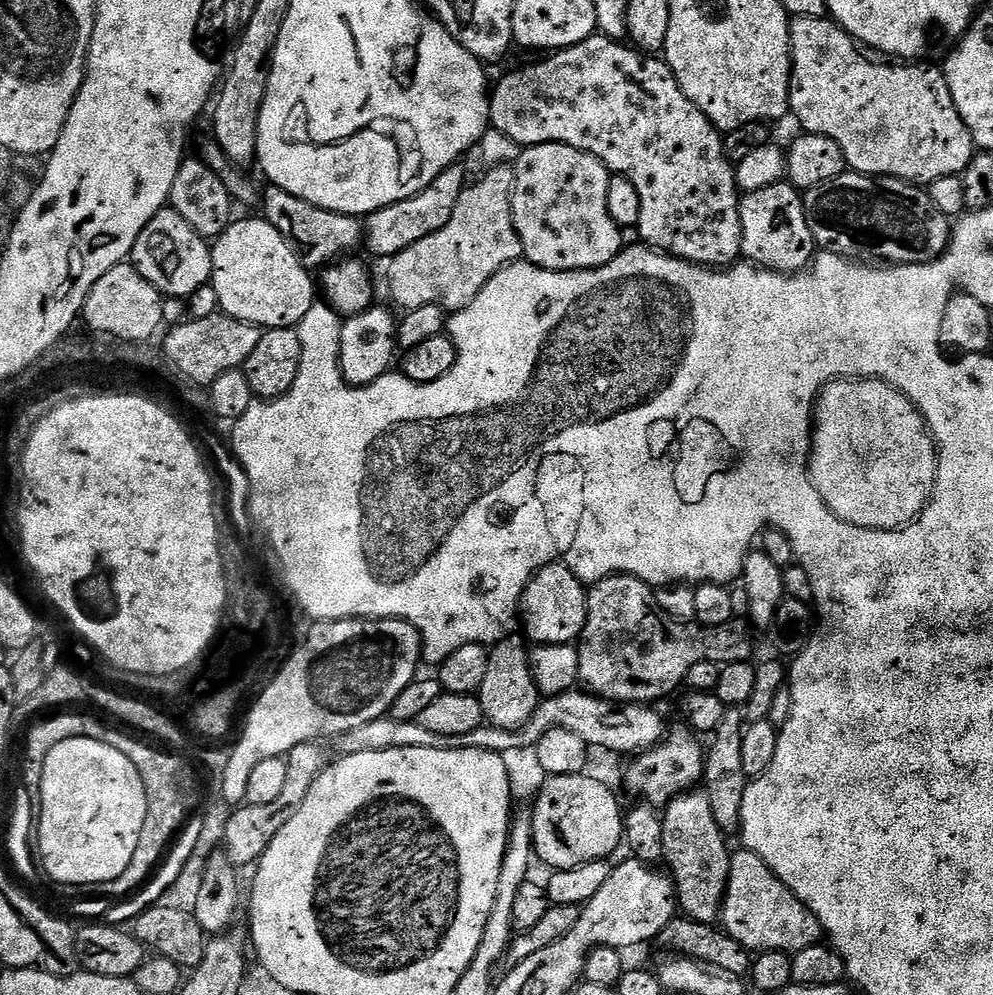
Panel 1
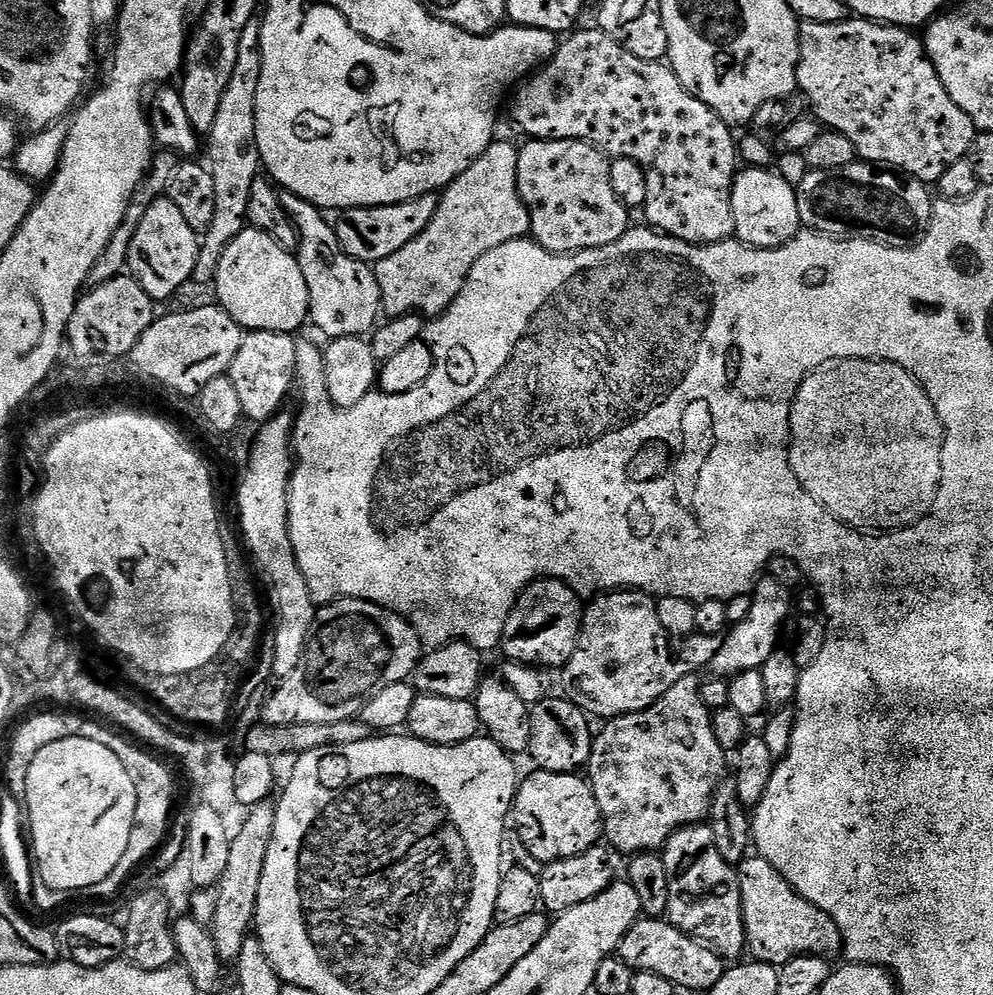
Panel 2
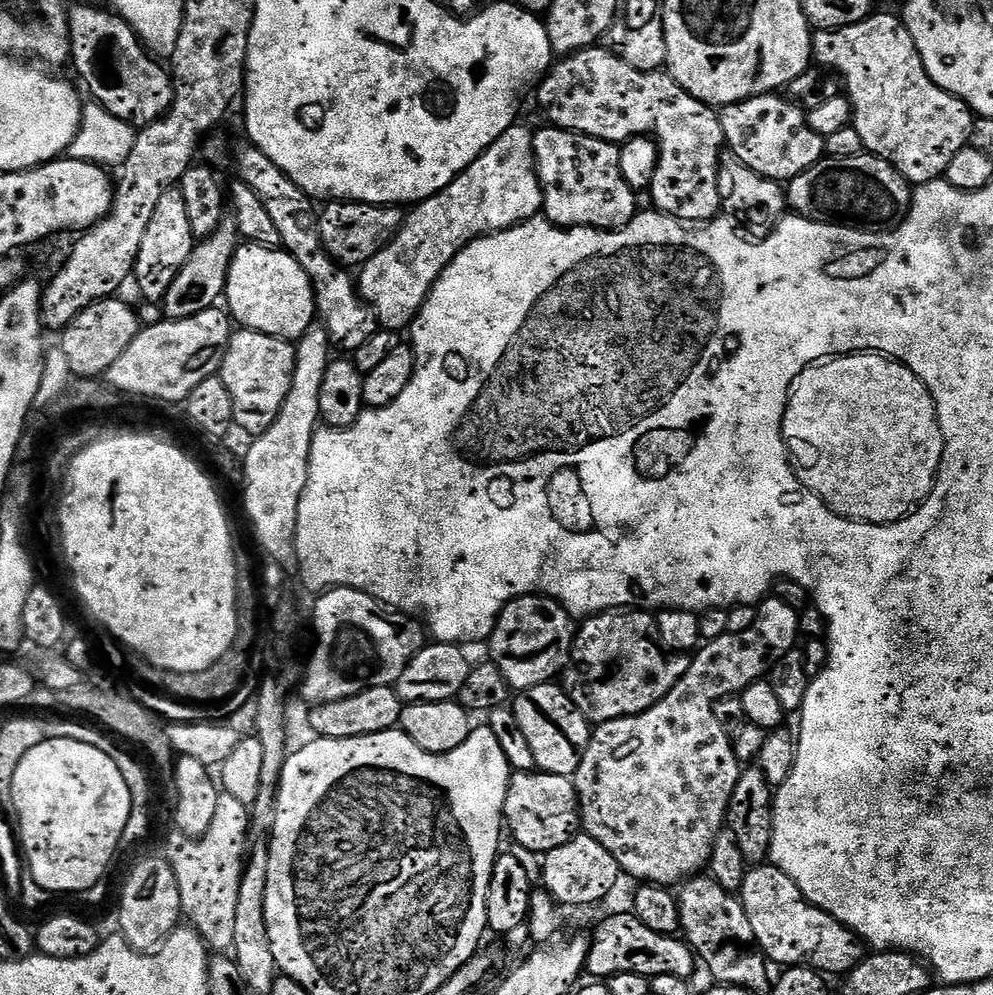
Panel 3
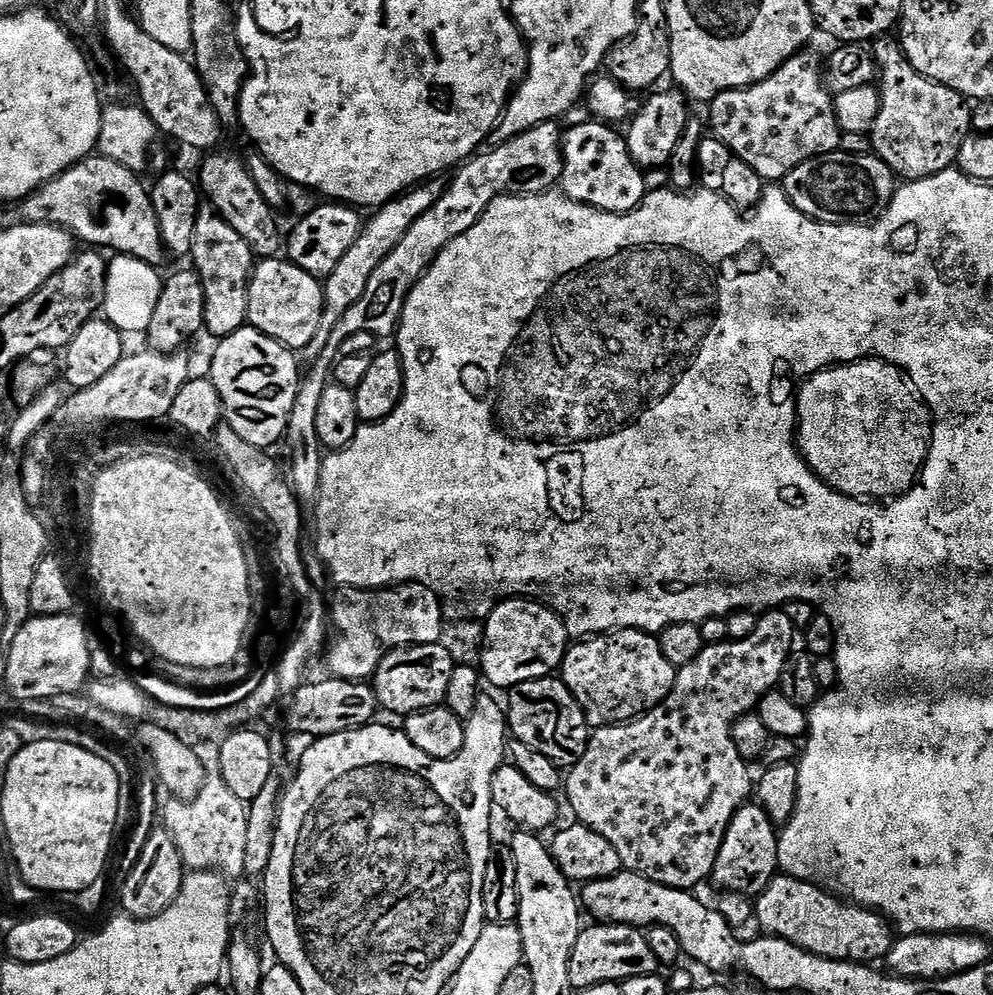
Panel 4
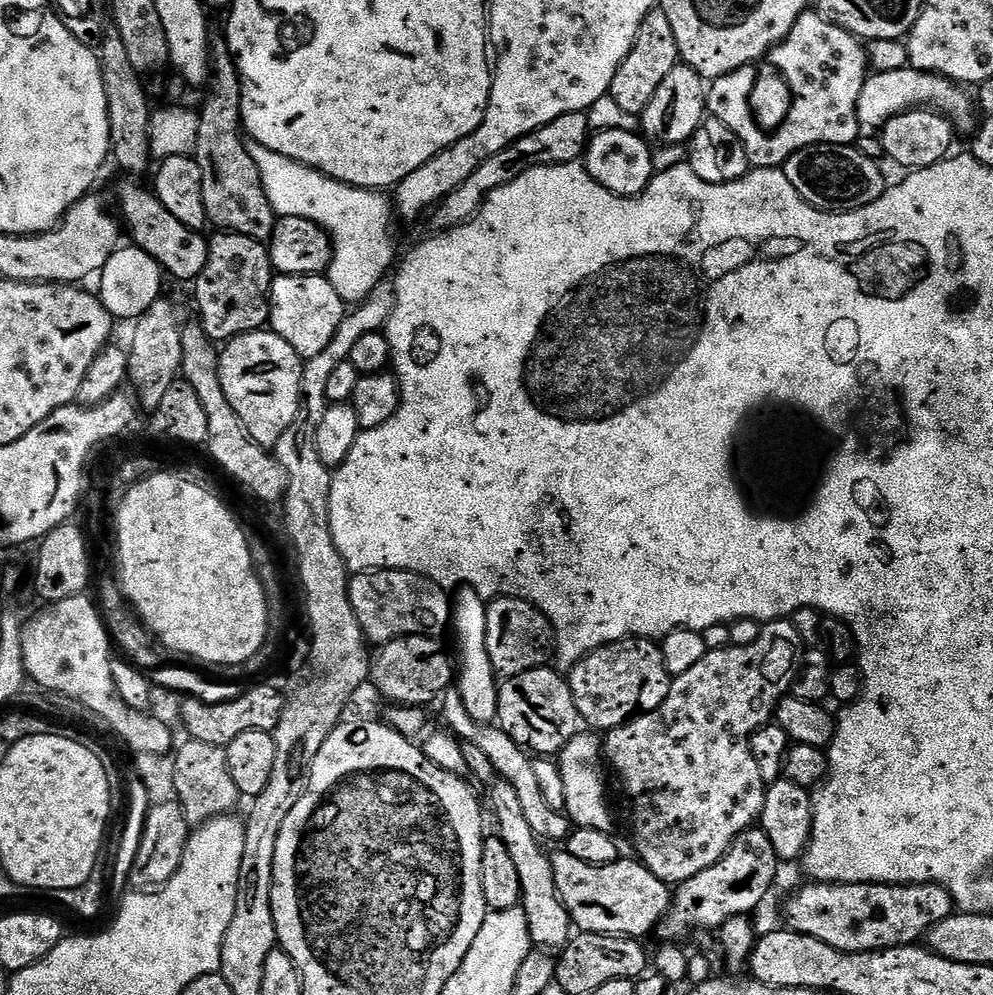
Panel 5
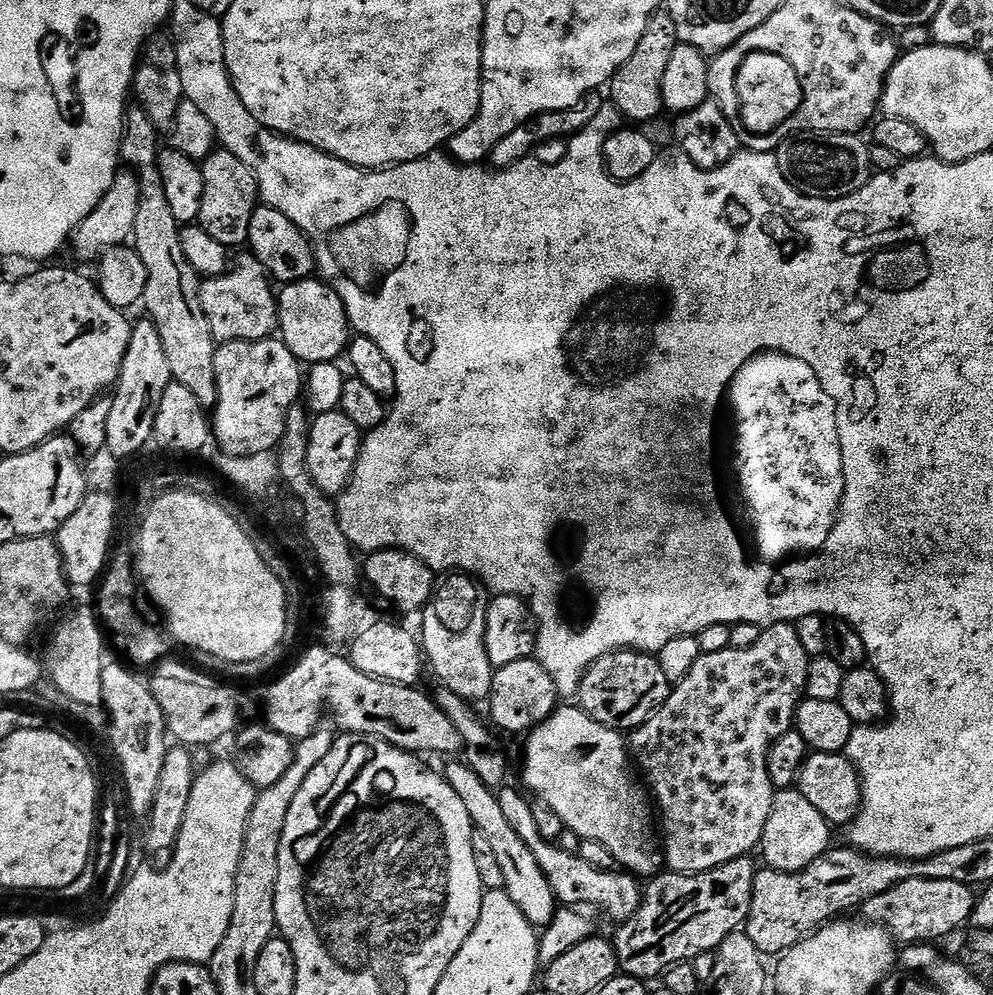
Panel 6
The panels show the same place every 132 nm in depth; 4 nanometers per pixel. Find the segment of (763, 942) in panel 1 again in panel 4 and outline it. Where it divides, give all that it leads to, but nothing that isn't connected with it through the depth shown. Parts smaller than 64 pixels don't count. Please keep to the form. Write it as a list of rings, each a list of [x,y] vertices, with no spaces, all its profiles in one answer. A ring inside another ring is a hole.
[[[778,874],[755,897],[754,907],[754,920],[760,923],[761,933],[794,942],[794,946],[802,946],[802,950],[810,950],[812,954],[835,960],[880,962],[892,949],[894,928],[887,916],[875,908],[845,902],[839,895],[808,880]]]

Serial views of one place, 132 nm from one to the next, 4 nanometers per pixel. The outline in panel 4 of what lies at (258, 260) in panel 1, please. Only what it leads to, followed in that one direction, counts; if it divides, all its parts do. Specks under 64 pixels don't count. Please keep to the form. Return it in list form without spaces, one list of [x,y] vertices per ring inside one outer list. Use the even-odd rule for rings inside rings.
[[[264,258],[257,263],[251,282],[251,308],[248,324],[293,350],[303,350],[318,334],[324,317],[324,286],[317,277],[306,274],[284,258]]]

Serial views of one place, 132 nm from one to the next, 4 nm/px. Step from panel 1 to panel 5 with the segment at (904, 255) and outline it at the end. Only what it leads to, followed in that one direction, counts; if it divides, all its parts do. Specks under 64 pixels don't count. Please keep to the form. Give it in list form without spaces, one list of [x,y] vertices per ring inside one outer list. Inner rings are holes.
[[[815,144],[795,152],[783,164],[790,186],[798,190],[800,197],[810,206],[823,212],[853,212],[862,206],[870,206],[886,191],[881,165],[866,158],[855,146],[846,144]]]

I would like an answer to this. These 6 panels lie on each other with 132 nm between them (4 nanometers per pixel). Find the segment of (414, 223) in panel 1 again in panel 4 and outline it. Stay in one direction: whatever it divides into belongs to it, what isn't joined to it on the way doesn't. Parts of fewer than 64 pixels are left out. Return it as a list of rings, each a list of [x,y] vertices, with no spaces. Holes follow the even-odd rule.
[[[320,203],[303,213],[299,217],[300,221],[293,226],[292,233],[289,236],[287,233],[286,256],[291,263],[306,270],[306,274],[317,278],[327,278],[330,274],[334,274],[334,266],[338,266],[338,262],[342,262],[346,250],[350,250],[350,246],[354,246],[362,227],[362,216],[351,204]]]

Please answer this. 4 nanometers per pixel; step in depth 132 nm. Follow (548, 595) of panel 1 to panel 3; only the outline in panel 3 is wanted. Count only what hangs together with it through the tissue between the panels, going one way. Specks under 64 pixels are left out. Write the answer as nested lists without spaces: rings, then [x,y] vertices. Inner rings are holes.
[[[539,594],[517,596],[515,600],[508,601],[502,610],[486,647],[488,647],[489,654],[492,655],[489,656],[491,663],[496,664],[498,670],[502,670],[509,689],[523,690],[555,681],[563,673],[572,660],[572,647],[576,641],[577,631],[577,621],[564,609],[560,601],[553,600],[551,596]]]

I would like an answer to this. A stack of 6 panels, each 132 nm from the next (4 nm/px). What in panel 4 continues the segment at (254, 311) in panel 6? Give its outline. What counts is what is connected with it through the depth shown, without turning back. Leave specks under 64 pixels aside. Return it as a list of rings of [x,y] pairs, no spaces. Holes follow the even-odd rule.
[[[211,206],[201,207],[196,219],[190,260],[196,263],[193,264],[194,271],[200,275],[202,290],[206,294],[204,327],[207,335],[210,334],[216,336],[215,338],[223,338],[245,327],[248,324],[248,311],[251,308],[252,275],[256,271],[258,257],[246,242],[246,238],[242,238],[242,234],[238,234],[238,230],[234,230],[234,226],[230,226],[230,222],[226,222],[226,218],[222,218],[216,213],[216,209]]]

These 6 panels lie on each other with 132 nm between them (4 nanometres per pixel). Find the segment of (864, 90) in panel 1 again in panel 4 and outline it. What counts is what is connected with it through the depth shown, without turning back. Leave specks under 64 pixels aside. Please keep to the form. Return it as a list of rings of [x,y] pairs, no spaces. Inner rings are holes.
[[[892,38],[875,41],[880,113],[872,131],[872,152],[905,181],[930,178],[953,167],[962,142],[972,132],[972,108],[962,94],[914,70],[899,43]]]

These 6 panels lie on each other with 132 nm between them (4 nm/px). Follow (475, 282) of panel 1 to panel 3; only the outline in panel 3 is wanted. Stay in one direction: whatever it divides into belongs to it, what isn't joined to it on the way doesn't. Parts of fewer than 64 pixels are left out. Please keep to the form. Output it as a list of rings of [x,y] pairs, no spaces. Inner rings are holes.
[[[523,123],[513,124],[502,138],[490,145],[475,162],[446,190],[421,200],[405,215],[404,225],[398,234],[374,258],[363,264],[358,272],[358,295],[376,314],[381,329],[403,333],[411,329],[420,308],[428,300],[432,288],[440,275],[454,262],[454,258],[467,244],[493,232],[504,232],[516,224],[523,224],[541,215],[544,207],[544,188],[540,184],[540,175],[536,172],[536,154],[534,150],[533,129],[523,128]]]

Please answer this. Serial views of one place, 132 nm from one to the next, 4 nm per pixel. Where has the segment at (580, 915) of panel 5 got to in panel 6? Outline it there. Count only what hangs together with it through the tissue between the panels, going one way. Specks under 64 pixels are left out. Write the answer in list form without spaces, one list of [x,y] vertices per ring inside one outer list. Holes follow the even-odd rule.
[[[505,786],[499,789],[502,814],[506,814],[510,826],[518,830],[518,838],[522,838],[526,846],[530,846],[530,854],[534,854],[538,866],[542,866],[542,874],[546,874],[546,882],[550,882],[550,890],[554,890],[557,901],[564,906],[593,904],[594,907],[601,908],[610,919],[616,920],[615,922],[630,919],[638,910],[642,899],[641,881],[624,870],[610,872],[598,870],[590,866],[590,862],[586,862],[580,855],[567,853],[556,842],[542,838],[542,834],[538,834],[538,822],[534,822],[529,797],[519,787],[518,789],[512,787]]]

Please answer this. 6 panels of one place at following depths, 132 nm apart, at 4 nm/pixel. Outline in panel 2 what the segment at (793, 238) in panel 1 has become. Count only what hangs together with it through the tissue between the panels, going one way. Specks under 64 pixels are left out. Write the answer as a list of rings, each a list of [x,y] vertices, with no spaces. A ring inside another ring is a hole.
[[[748,166],[737,171],[732,205],[736,219],[735,239],[752,248],[780,248],[802,231],[796,188],[771,167]]]

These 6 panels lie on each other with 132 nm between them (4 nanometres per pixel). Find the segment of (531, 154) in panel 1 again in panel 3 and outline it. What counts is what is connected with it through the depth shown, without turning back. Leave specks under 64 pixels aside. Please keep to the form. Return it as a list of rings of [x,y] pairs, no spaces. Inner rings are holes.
[[[544,126],[541,132],[537,131],[534,140],[536,154],[536,172],[540,175],[540,184],[544,188],[543,215],[551,224],[560,228],[625,228],[636,216],[637,189],[626,182],[622,174],[621,145],[611,144],[602,138],[590,138],[581,132],[571,132],[565,128]]]

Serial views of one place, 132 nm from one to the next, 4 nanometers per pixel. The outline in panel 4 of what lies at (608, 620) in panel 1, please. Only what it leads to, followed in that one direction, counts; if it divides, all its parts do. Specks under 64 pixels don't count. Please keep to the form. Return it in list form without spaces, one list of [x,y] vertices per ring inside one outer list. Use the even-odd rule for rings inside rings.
[[[618,628],[615,632],[606,632],[573,643],[564,655],[562,679],[570,694],[574,694],[580,709],[584,711],[589,729],[595,730],[606,728],[609,724],[634,720],[650,709],[657,708],[670,694],[677,671],[673,664],[666,662],[666,654],[662,654],[662,646],[653,633],[639,632],[637,628]]]

